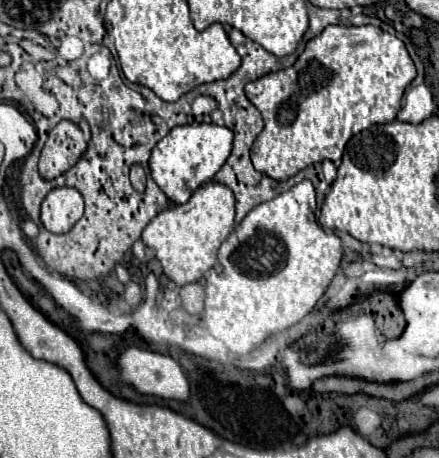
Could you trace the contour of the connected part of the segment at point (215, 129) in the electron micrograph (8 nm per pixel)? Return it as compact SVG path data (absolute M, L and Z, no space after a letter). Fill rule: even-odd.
M214 123L200 125L180 125L170 129L170 133L156 143L150 155L150 175L156 185L174 203L186 203L192 193L208 183L216 171L224 165L232 151L232 131Z

